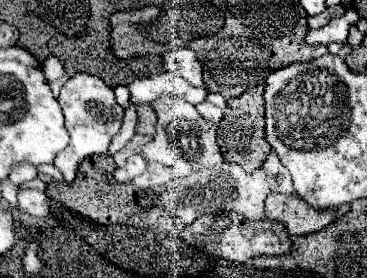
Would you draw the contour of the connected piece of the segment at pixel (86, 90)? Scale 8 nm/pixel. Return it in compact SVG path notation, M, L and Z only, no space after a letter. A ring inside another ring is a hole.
M76 74L72 76L60 96L58 102L64 110L64 120L66 120L66 130L70 134L70 146L66 146L64 152L60 152L54 160L54 164L60 168L64 174L66 182L72 182L78 170L78 164L94 154L106 154L110 140L120 132L122 118L124 118L124 108L116 102L114 90L104 84L104 80L90 76L90 74Z

